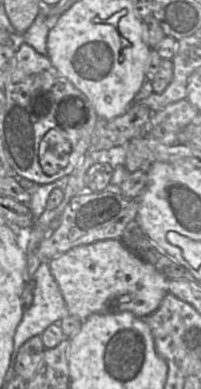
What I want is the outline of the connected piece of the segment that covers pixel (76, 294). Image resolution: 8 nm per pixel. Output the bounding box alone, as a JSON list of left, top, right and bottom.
[49,239,168,321]

